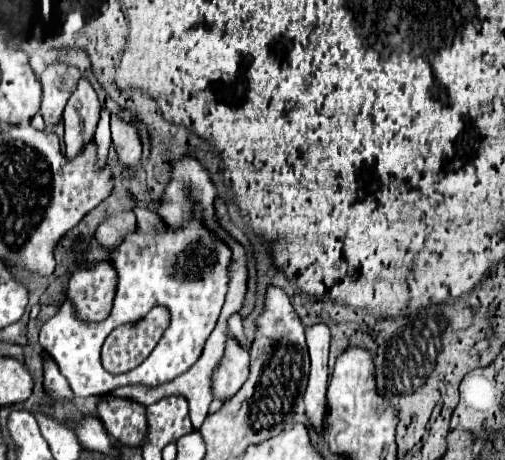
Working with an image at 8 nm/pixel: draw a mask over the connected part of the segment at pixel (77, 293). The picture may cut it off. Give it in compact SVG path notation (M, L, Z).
M97 264L73 273L68 281L67 298L73 300L81 320L101 322L111 312L115 296L115 270Z

